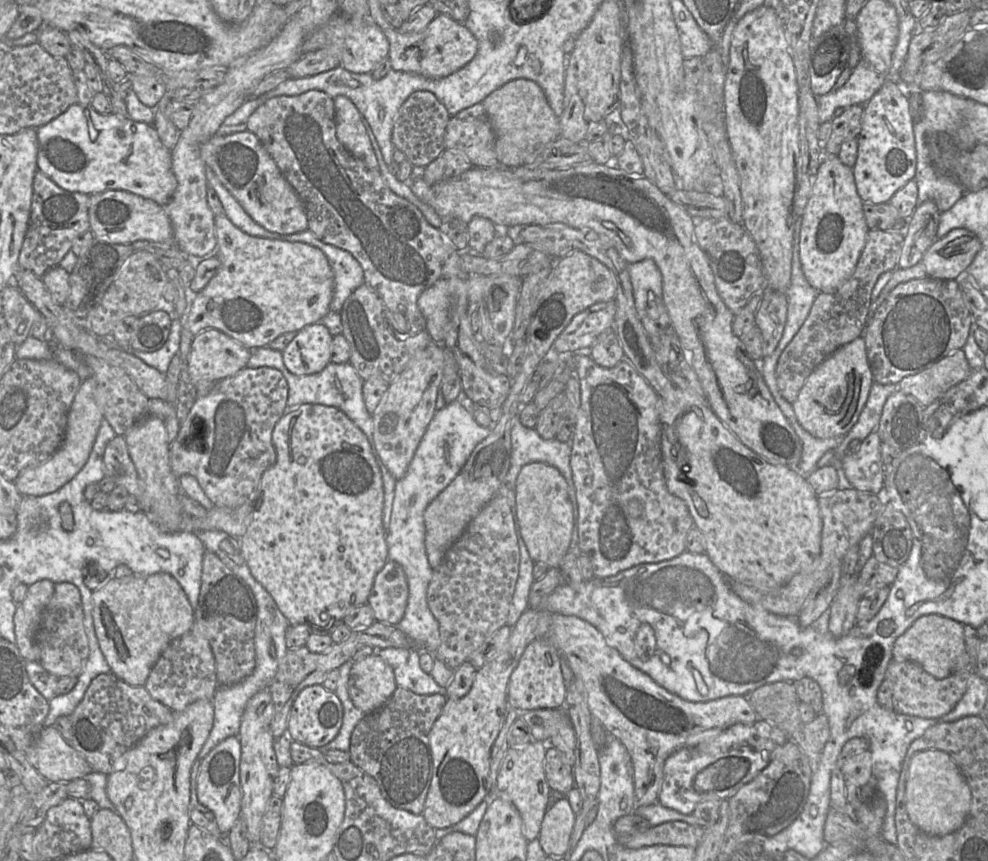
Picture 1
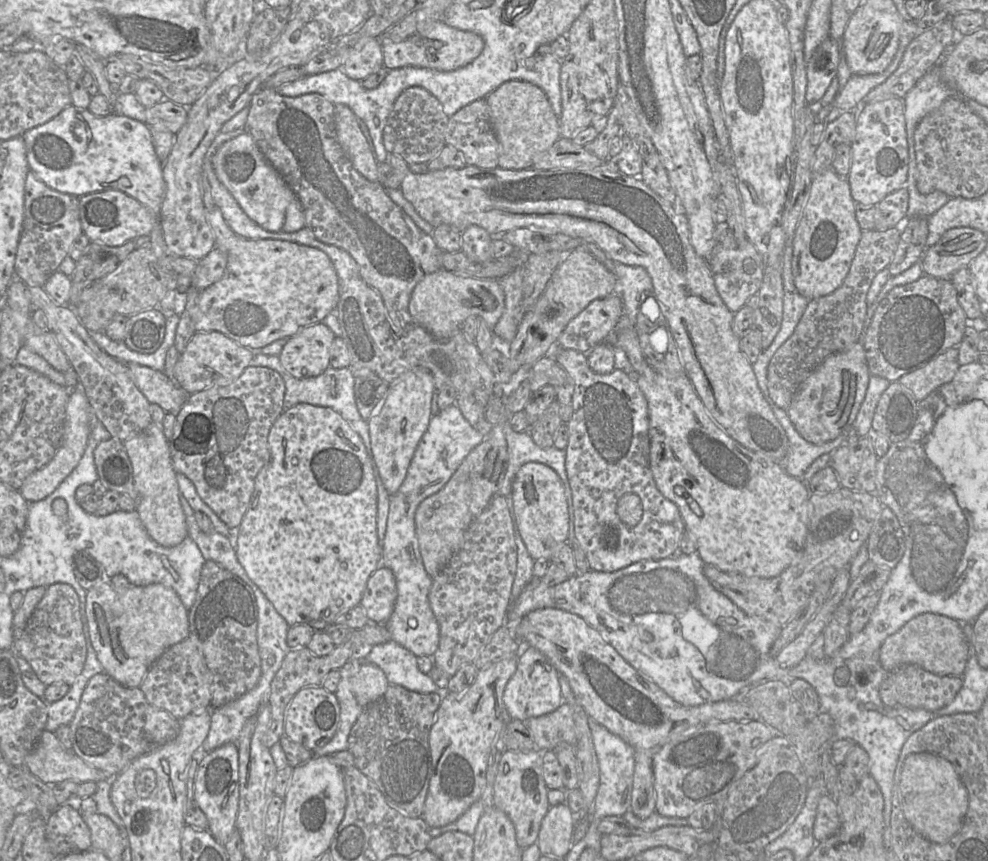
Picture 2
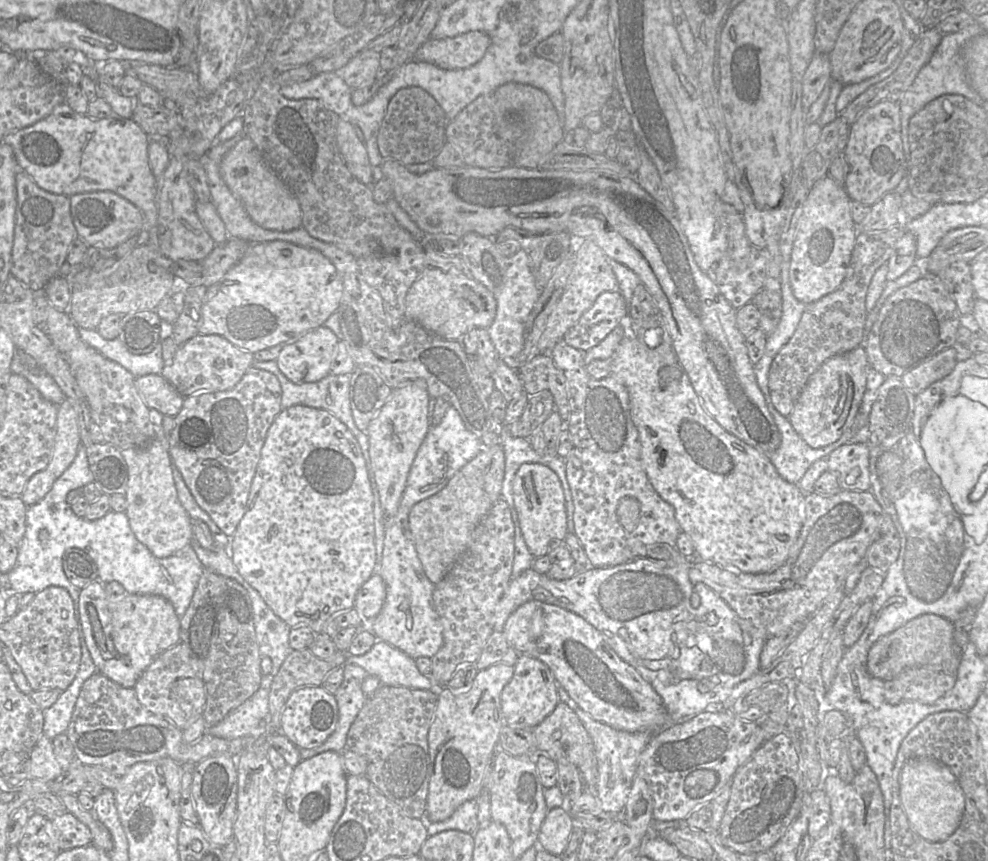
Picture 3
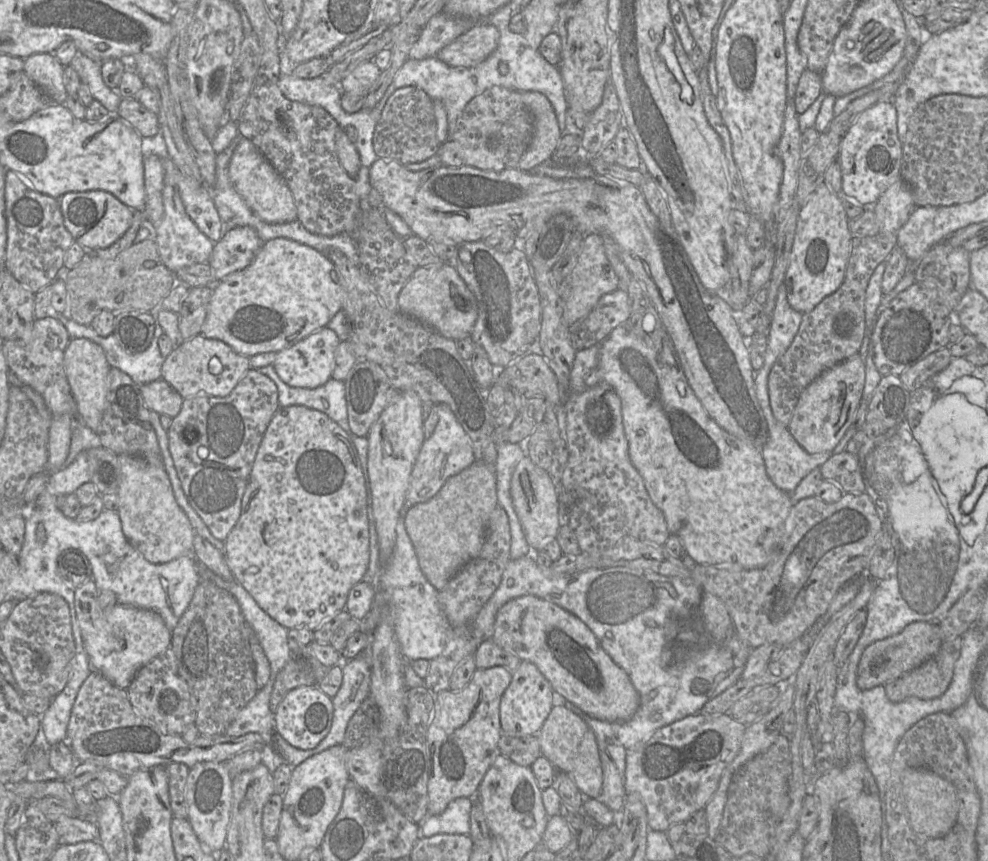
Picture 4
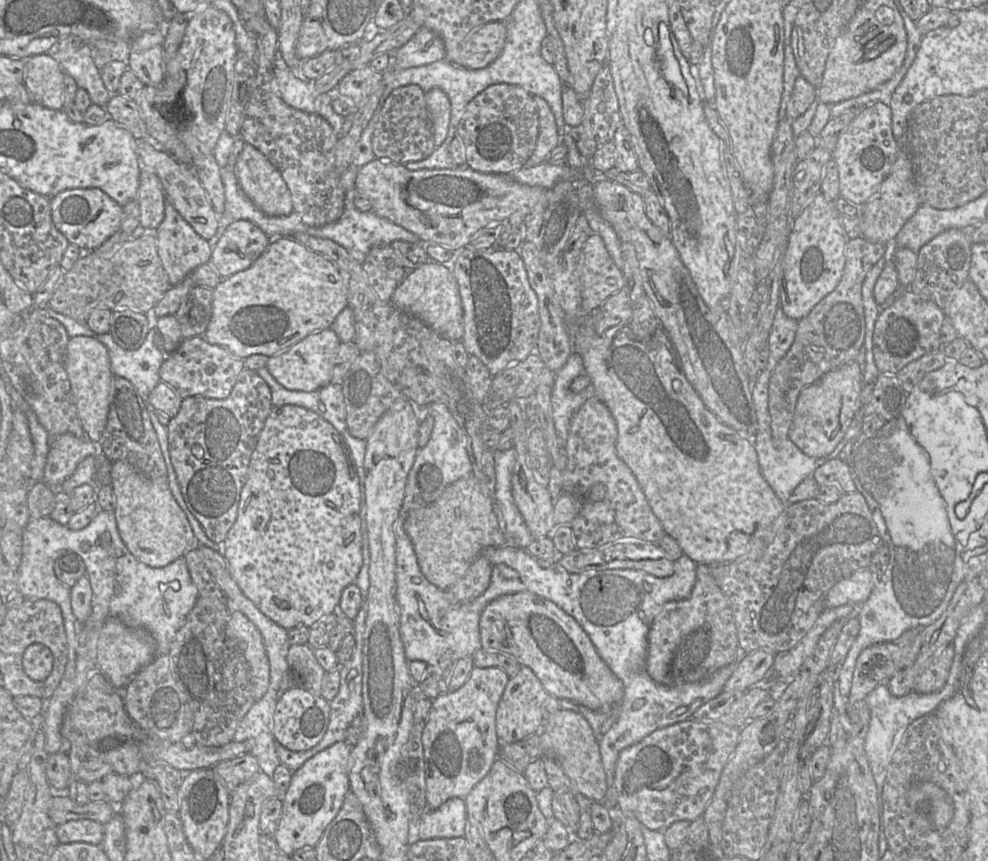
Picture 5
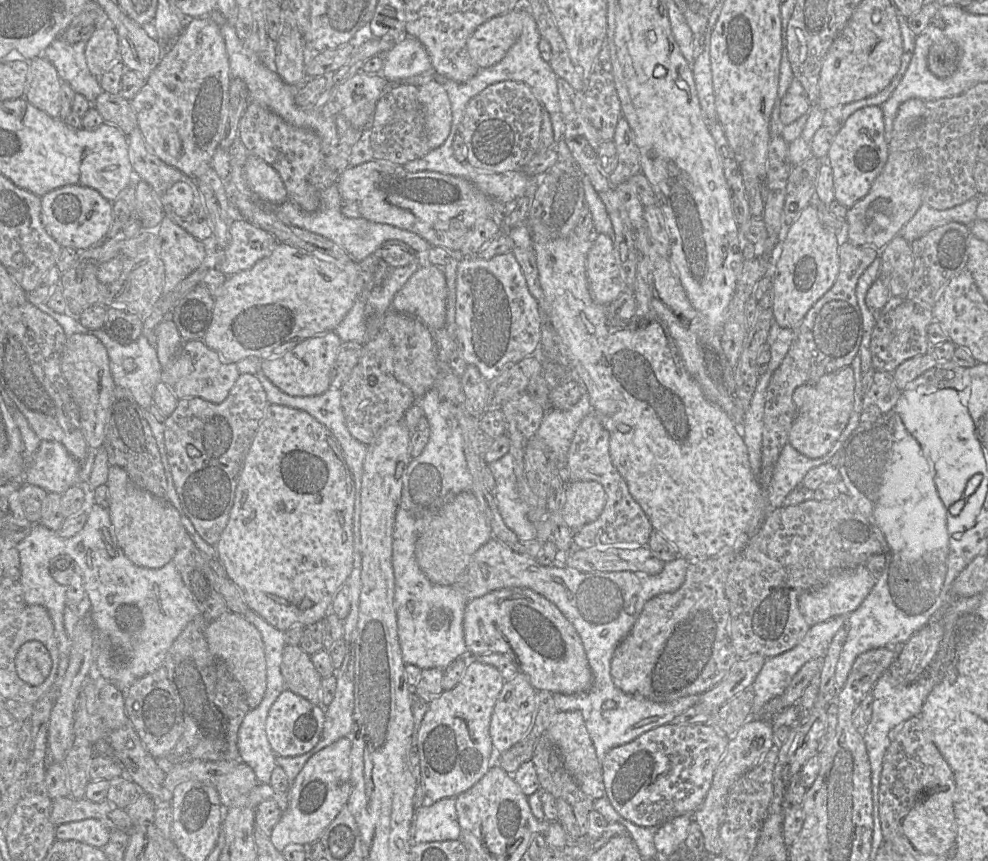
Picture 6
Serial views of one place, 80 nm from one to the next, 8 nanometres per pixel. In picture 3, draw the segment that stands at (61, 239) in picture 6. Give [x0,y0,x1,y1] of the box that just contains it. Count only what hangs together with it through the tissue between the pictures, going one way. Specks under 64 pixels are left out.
[70,191,143,249]

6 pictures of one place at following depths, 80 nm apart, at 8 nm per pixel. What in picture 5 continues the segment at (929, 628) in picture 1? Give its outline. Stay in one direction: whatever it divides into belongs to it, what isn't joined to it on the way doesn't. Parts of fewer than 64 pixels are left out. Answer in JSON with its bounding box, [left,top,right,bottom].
[847,628,922,706]

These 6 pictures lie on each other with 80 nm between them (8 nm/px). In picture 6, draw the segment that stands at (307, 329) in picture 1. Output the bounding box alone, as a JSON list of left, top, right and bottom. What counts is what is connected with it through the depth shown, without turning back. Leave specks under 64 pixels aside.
[261,331,342,397]

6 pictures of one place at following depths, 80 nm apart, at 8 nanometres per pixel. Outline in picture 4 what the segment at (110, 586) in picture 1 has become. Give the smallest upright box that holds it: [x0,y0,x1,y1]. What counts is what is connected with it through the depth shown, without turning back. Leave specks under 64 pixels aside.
[74,579,172,689]

